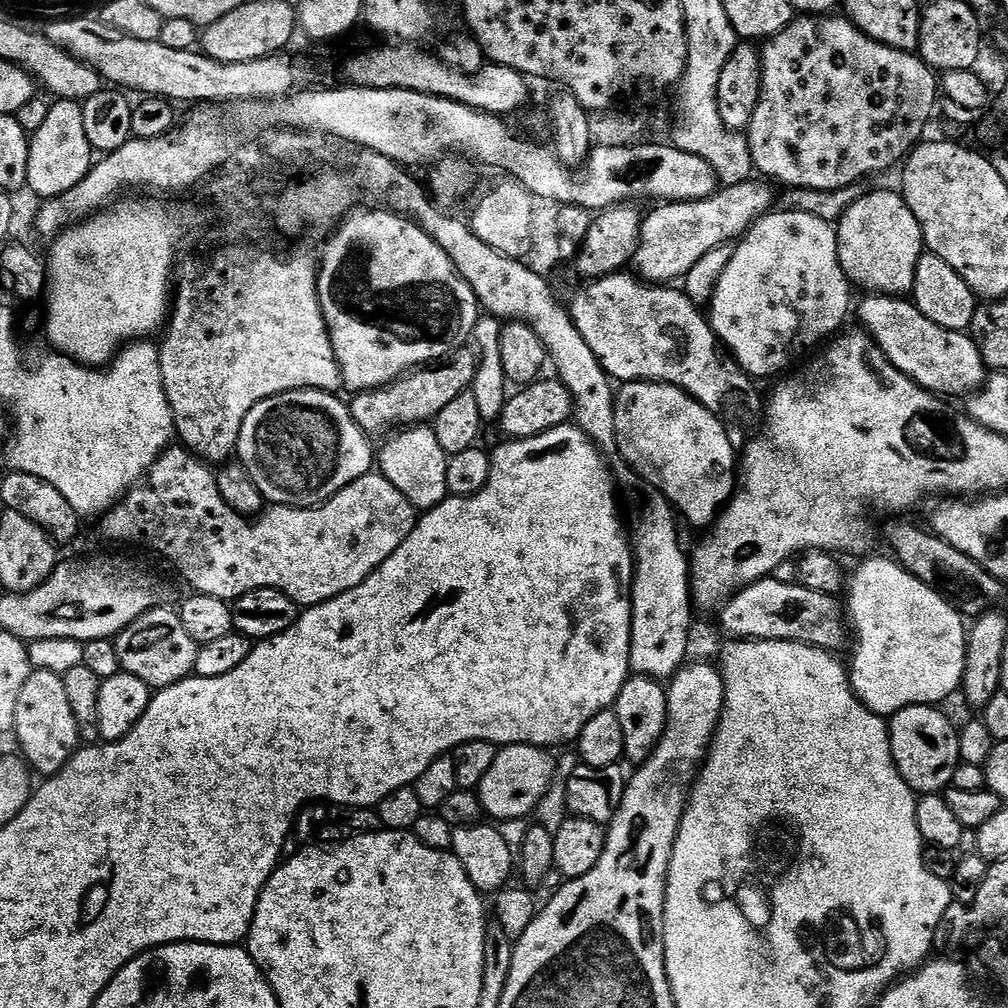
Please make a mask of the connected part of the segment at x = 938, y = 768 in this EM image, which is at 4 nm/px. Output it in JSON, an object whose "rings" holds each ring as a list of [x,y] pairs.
{"rings":[[[912,704],[909,708],[900,709],[890,720],[892,757],[902,778],[917,794],[943,793],[952,783],[954,770],[962,762],[957,725],[952,725],[940,711],[936,706]]]}

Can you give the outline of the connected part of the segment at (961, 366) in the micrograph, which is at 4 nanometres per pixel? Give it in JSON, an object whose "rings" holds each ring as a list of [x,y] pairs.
{"rings":[[[868,294],[863,298],[865,300],[860,304],[860,320],[864,323],[863,331],[884,352],[884,357],[899,372],[910,377],[915,384],[919,384],[922,388],[927,388],[933,394],[943,394],[947,397],[946,395],[956,396],[959,392],[964,392],[963,394],[971,393],[984,383],[986,379],[986,365],[971,335],[955,332],[954,330],[946,330],[942,326],[930,322],[930,318],[922,315],[915,304],[907,299],[883,294]]]}

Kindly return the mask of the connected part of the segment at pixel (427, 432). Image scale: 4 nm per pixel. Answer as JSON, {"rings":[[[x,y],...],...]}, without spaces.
{"rings":[[[408,426],[395,434],[389,435],[384,445],[378,448],[378,472],[384,476],[402,495],[412,503],[417,510],[437,508],[441,502],[448,499],[450,493],[447,486],[447,466],[449,455],[442,450],[435,437],[432,426]]]}

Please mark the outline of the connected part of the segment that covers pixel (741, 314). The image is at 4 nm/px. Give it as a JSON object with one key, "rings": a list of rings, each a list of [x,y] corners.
{"rings":[[[772,210],[761,216],[744,233],[735,245],[729,265],[718,278],[710,301],[712,331],[716,333],[717,341],[727,351],[728,348],[732,351],[729,352],[731,359],[749,376],[779,377],[789,371],[787,368],[799,356],[806,355],[811,348],[819,349],[825,341],[841,331],[839,328],[843,326],[844,319],[848,316],[848,307],[852,304],[851,291],[853,292],[850,281],[838,258],[835,227],[811,214]]]}

